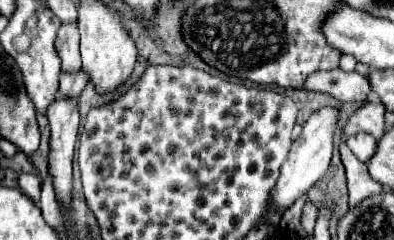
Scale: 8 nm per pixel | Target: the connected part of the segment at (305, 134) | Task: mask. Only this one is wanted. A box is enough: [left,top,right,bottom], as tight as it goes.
[269,106,339,210]

